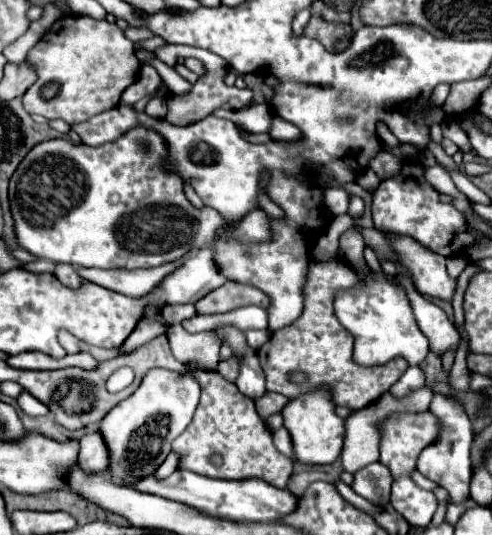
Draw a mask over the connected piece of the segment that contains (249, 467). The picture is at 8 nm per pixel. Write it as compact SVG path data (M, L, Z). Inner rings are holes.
M194 370L192 372L202 388L200 404L196 408L196 414L188 428L172 442L172 450L178 452L180 464L178 470L190 470L206 478L246 478L246 476L260 476L262 480L274 484L276 488L286 488L290 472L292 472L292 460L284 454L280 454L274 444L270 430L266 424L262 424L260 416L256 414L254 402L246 400L246 396L228 380L222 378L222 374L214 370ZM218 454L222 456L222 464L214 466L210 458Z

